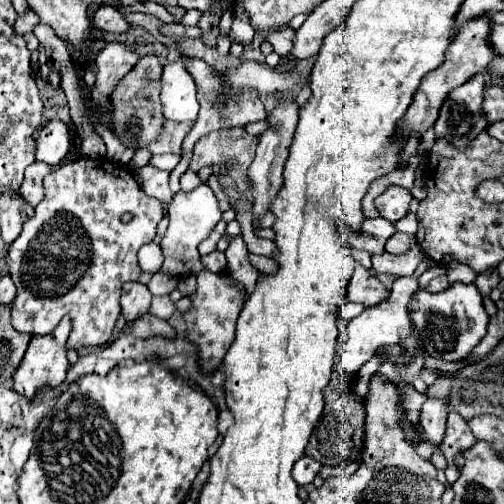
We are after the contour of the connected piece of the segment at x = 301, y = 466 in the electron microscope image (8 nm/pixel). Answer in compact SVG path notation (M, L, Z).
M303 455L295 463L295 467L293 467L293 477L295 477L295 481L299 485L307 485L307 483L311 483L315 479L315 475L319 473L319 469L321 469L321 463L319 461L311 459L309 455Z

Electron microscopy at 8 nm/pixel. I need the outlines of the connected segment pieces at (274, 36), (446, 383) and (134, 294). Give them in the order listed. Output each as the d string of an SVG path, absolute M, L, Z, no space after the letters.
M275 29L269 33L267 41L275 47L275 51L279 55L289 55L291 53L291 47L293 47L293 37L295 37L295 31L287 29L287 31L281 31L281 29Z
M445 373L445 379L441 379L441 381L435 381L429 389L427 389L427 393L425 393L425 397L427 399L445 399L447 397L447 391L451 391L451 381L449 381L449 373Z
M129 281L123 285L123 295L121 295L121 309L127 321L137 319L139 315L147 313L149 305L151 305L151 291L147 289L147 285L139 283L139 281Z

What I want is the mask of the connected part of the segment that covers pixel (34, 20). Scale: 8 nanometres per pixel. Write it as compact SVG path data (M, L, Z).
M27 7L27 11L17 17L17 21L15 21L13 27L15 27L15 33L23 37L25 33L31 33L37 23L39 23L39 15L35 15L35 11L31 7Z

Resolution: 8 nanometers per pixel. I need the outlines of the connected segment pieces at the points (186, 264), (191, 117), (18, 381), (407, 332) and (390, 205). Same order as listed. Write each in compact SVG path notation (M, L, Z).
M203 183L191 193L177 193L173 201L167 207L169 211L169 227L167 233L161 239L161 251L163 251L163 265L161 273L171 275L171 277L189 277L189 275L199 275L207 267L201 263L201 255L197 251L197 245L211 235L215 225L221 219L221 209L219 209L219 199L215 197L213 189Z
M181 55L177 61L167 63L163 69L163 115L173 121L195 121L199 113L197 103L197 87L187 71L189 57Z
M63 317L61 323L55 327L53 333L49 335L37 335L37 337L31 337L31 343L27 347L27 353L23 357L23 363L19 365L19 369L15 371L13 375L13 389L25 397L33 397L37 389L41 389L43 385L51 385L51 387L57 387L59 383L65 381L67 377L67 369L69 369L69 361L67 361L67 339L69 339L69 333L71 333L71 319Z
M417 275L397 277L391 283L389 297L385 299L385 303L379 303L379 307L367 307L361 315L351 319L351 323L347 327L349 339L339 353L341 355L339 367L343 369L343 375L355 375L361 369L361 365L377 351L377 347L401 343L413 335L413 327L411 327L409 315L407 315L407 303L409 303L415 289L417 289Z
M389 185L387 191L381 193L375 199L375 207L377 207L381 217L395 223L397 219L401 219L401 217L405 217L409 213L411 199L413 199L413 195L411 195L409 189L399 187L399 185Z

